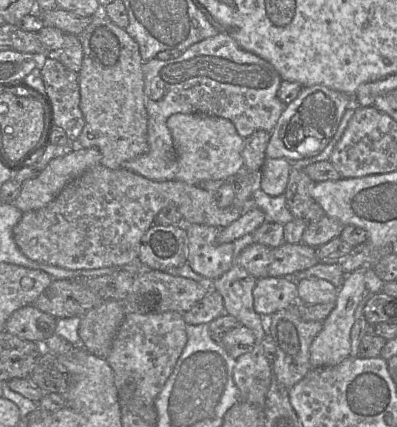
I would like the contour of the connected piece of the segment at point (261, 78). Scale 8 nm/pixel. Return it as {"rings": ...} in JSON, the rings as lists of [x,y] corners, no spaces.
{"rings":[[[223,32],[191,45],[175,59],[159,60],[155,57],[144,62],[143,77],[148,117],[148,150],[144,154],[123,163],[122,168],[153,181],[173,180],[178,172],[178,157],[171,132],[167,126],[167,120],[171,115],[200,113],[225,118],[234,124],[237,133],[245,139],[258,130],[272,133],[286,108],[286,105],[280,101],[277,95],[283,80],[276,69],[256,54],[242,49],[232,37]]]}

